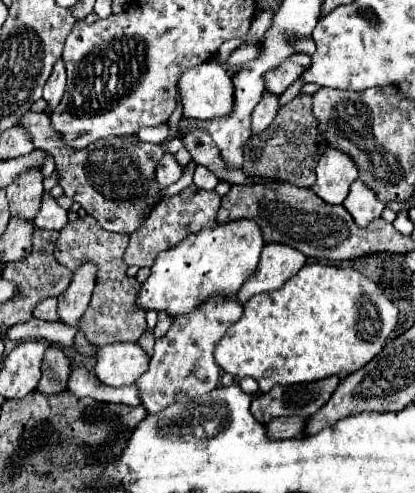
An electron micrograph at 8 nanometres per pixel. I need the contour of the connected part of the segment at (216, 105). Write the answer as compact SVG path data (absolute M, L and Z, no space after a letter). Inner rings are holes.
M215 61L187 69L179 77L183 115L209 121L233 111L233 83L229 73Z

